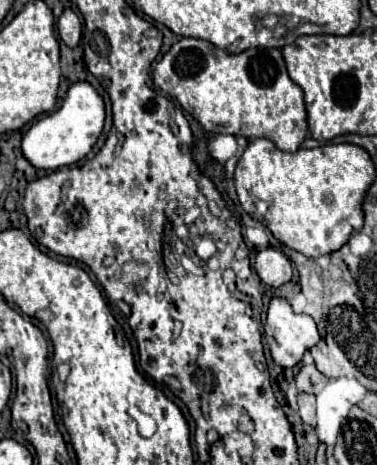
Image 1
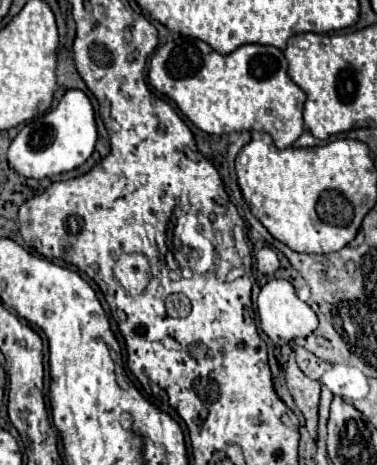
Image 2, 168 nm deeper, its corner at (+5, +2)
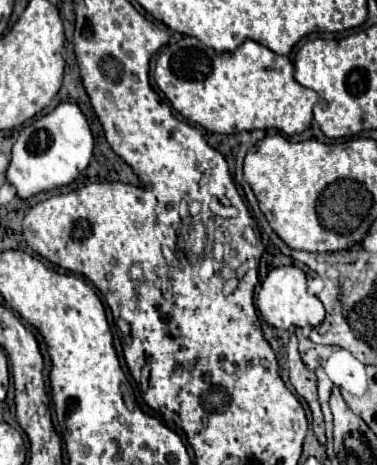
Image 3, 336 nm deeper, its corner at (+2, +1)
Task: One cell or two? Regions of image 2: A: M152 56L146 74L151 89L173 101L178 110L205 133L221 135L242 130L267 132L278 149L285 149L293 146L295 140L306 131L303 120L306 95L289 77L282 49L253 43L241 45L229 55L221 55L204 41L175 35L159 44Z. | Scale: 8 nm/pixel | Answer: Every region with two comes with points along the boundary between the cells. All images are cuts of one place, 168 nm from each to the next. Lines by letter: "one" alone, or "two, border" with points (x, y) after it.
A: one

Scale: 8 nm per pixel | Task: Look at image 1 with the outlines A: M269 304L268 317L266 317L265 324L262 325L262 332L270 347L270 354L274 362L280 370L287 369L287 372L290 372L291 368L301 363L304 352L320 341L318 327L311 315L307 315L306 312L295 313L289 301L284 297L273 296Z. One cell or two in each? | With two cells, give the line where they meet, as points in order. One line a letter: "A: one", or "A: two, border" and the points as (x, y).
A: one

